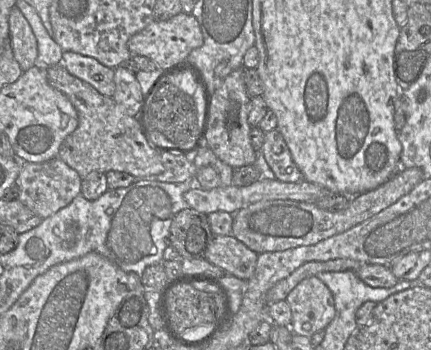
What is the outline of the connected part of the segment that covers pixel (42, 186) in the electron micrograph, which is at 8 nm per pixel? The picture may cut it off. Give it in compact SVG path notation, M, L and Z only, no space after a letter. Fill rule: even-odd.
M58 157L40 163L21 162L16 180L20 188L18 199L34 214L45 219L68 206L81 194L81 181L80 175Z

